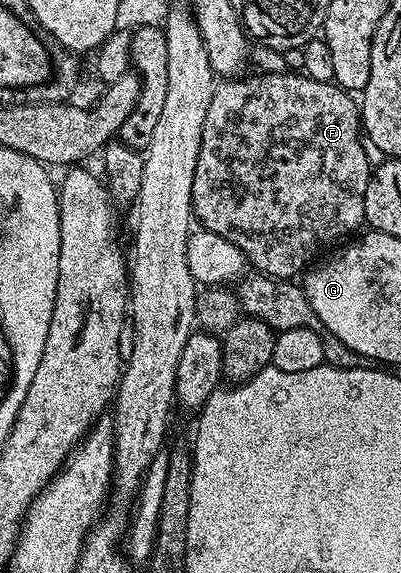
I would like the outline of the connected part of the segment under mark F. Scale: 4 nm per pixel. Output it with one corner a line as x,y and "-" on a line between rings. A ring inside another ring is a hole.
285,71
282,73
256,73
254,77
235,77
221,80
210,101
210,111
206,111
206,123
202,131
202,143
198,151
198,167
194,171
192,184
192,211
195,220
211,233
222,235
222,239
230,239
234,247
244,252
245,258
257,265
261,274
277,279
292,279
313,260
312,256
323,245
336,241
339,237
347,238
355,234
359,225
365,224
364,200
366,187
372,178
373,166
368,165
368,153
365,138
362,136
362,118
360,105
351,98
347,90
333,82
316,81
304,73

